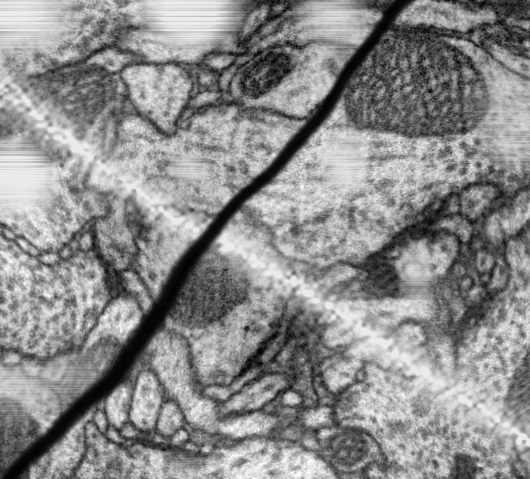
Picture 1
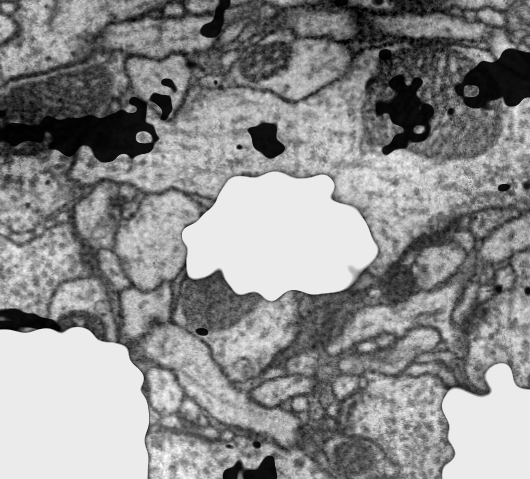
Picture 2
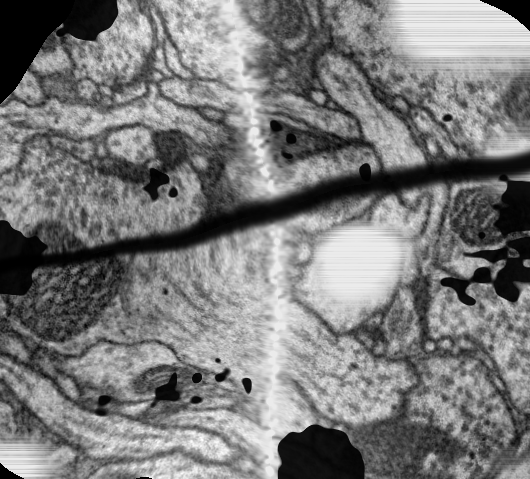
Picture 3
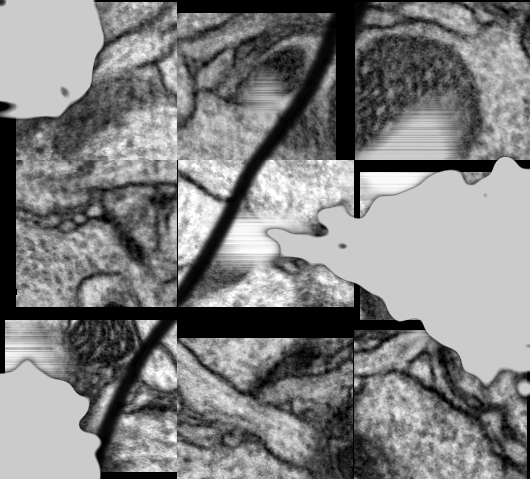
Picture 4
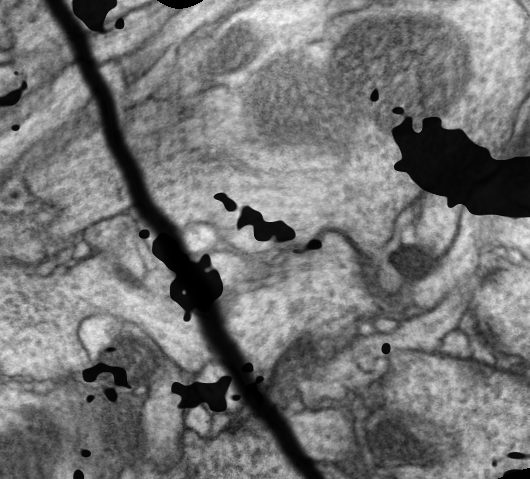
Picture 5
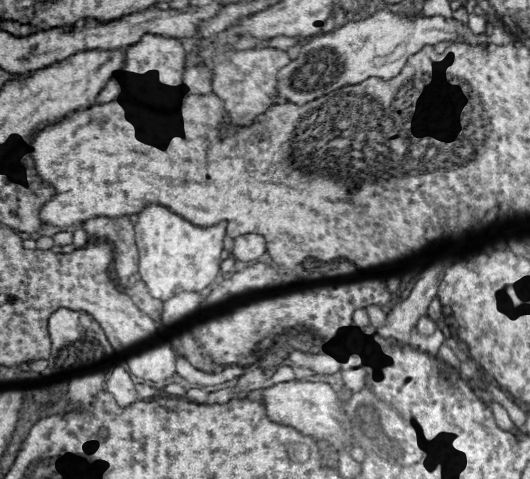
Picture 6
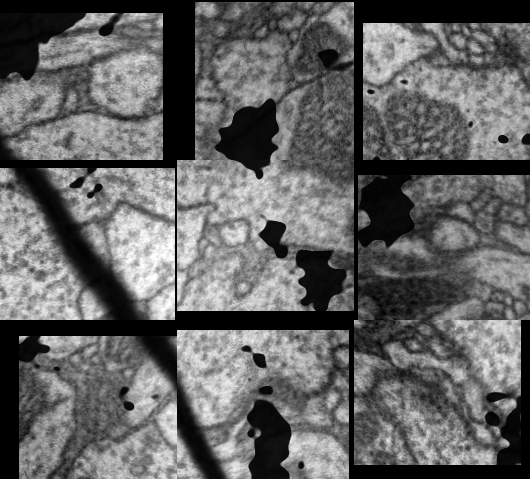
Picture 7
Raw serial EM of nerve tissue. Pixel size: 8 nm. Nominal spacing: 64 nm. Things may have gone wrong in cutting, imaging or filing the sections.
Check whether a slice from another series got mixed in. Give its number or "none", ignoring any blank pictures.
none

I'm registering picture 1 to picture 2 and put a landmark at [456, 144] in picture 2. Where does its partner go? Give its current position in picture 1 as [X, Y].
[443, 122]

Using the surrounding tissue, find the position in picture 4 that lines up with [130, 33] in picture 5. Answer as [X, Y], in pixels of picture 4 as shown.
[193, 20]

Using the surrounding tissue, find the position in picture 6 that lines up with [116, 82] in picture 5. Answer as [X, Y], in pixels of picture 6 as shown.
[177, 62]

